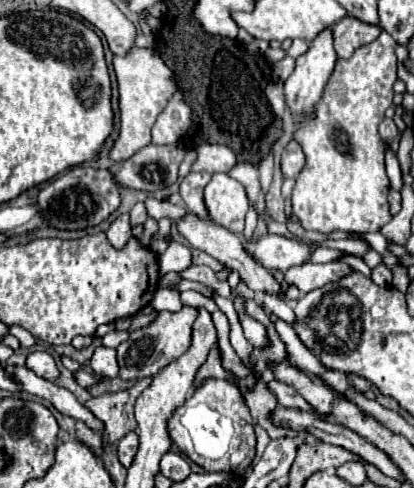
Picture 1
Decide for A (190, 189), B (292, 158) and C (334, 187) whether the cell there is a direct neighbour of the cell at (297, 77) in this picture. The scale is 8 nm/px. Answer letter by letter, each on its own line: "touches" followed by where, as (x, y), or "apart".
A: apart
B: apart
C: touches (321, 95)

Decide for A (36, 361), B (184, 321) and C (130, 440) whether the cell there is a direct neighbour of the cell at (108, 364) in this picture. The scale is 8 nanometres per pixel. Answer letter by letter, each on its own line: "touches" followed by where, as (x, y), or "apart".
A: apart
B: touches (117, 362)
C: apart

